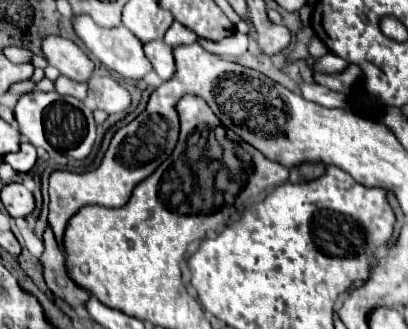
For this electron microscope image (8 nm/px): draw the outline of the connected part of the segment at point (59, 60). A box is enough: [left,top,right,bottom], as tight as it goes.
[41,35,93,81]

